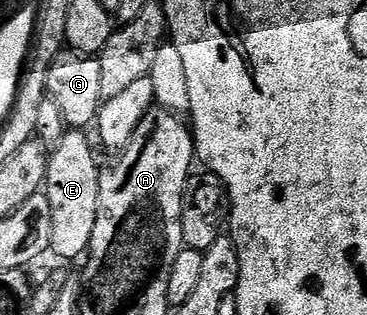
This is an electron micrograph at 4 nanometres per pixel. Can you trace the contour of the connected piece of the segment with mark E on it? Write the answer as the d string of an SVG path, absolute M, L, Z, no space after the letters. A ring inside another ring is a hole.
M71 129L50 152L47 161L45 194L53 217L51 251L63 259L86 256L91 246L93 225L97 225L99 208L99 172L101 164L95 160L95 151L87 140L88 132Z

